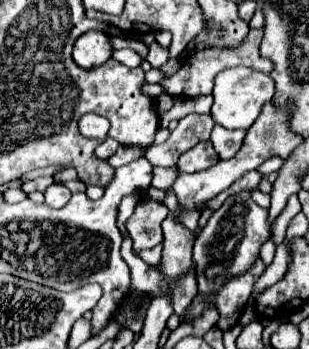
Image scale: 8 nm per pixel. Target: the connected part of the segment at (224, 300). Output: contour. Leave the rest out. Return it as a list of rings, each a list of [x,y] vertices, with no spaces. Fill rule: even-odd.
[[[259,258],[247,274],[239,276],[235,280],[229,280],[219,290],[219,294],[215,296],[215,306],[219,308],[219,314],[221,314],[221,318],[217,322],[219,330],[229,330],[239,322],[239,316],[243,314],[243,308],[245,308],[245,304],[253,292],[255,280],[259,280],[263,270],[265,270],[265,266]]]

